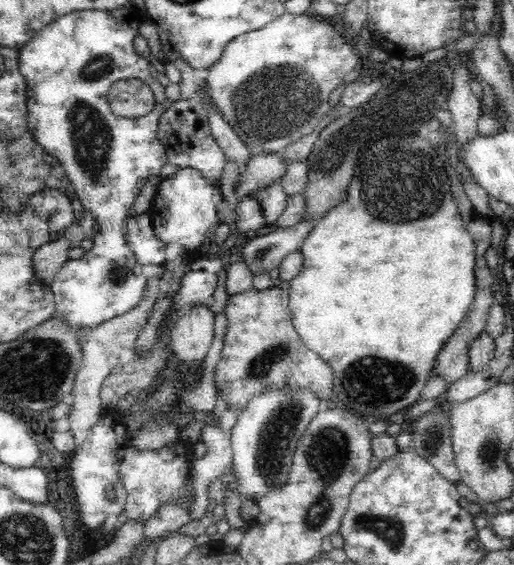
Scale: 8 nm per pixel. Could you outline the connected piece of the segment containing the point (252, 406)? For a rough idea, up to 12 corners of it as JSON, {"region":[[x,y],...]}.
{"region":[[302,385],[251,396],[230,435],[236,490],[287,481],[319,410]]}

